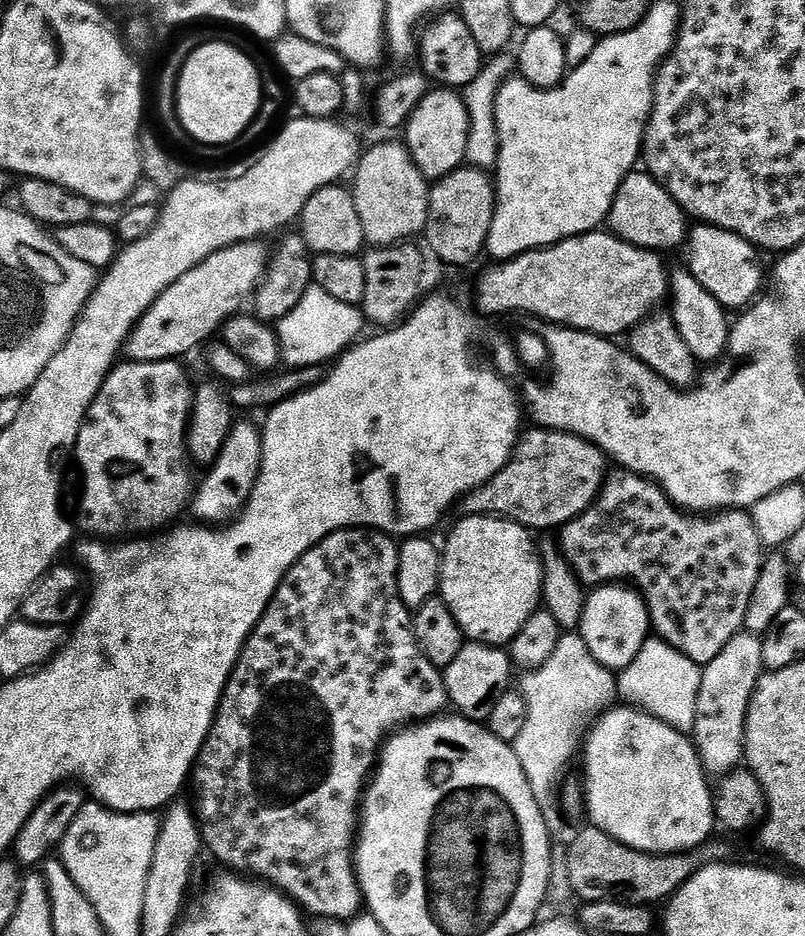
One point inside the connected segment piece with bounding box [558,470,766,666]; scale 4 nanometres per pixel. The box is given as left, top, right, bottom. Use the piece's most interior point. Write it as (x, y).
(696, 575)

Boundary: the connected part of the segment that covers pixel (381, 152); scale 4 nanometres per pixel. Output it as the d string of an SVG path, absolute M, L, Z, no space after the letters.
M388 140L365 151L356 161L351 177L353 196L362 234L369 245L386 248L419 237L428 221L429 181L418 170L414 158L408 152L407 143Z

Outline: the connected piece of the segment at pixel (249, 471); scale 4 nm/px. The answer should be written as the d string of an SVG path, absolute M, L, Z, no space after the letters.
M233 423L230 434L226 438L226 442L222 446L222 450L218 454L216 461L207 469L208 472L204 476L204 481L199 481L198 487L195 489L194 495L190 501L190 512L197 516L197 521L203 522L208 526L224 526L236 519L243 512L244 507L248 505L250 494L254 490L254 486L258 482L258 474L260 473L260 459L264 453L264 441L262 432L259 427L256 428L252 424Z

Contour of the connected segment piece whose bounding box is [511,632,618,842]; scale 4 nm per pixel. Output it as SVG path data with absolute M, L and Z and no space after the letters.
M578 632L563 633L550 658L521 676L518 691L526 702L526 721L511 745L530 782L530 790L534 790L549 833L557 841L568 842L573 839L574 828L567 824L562 811L562 774L575 752L577 755L580 739L591 722L615 703L617 677L593 658Z

